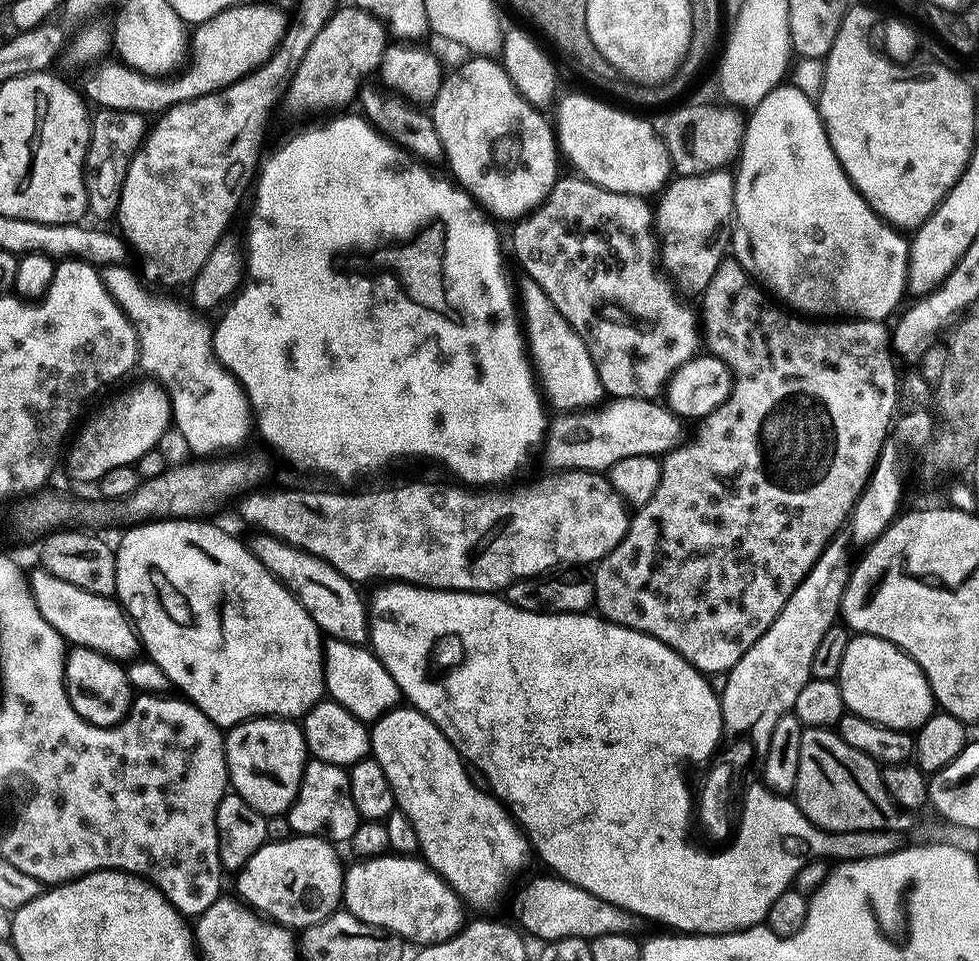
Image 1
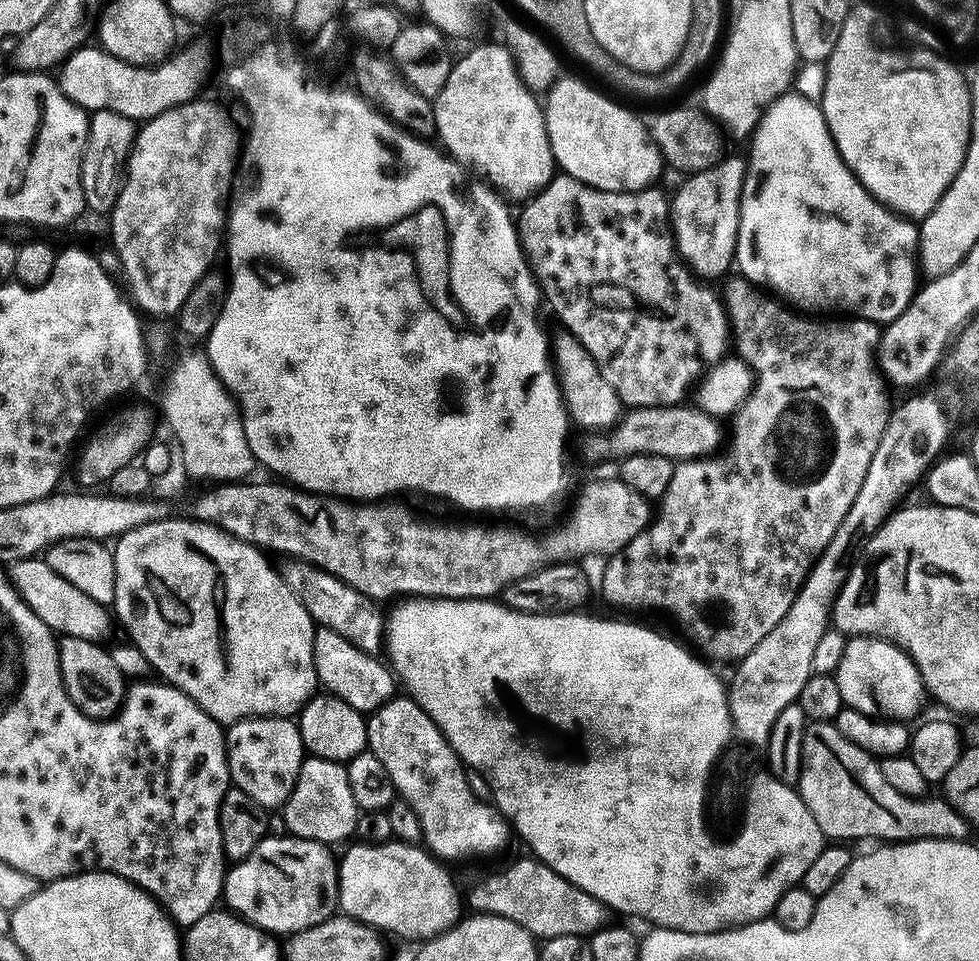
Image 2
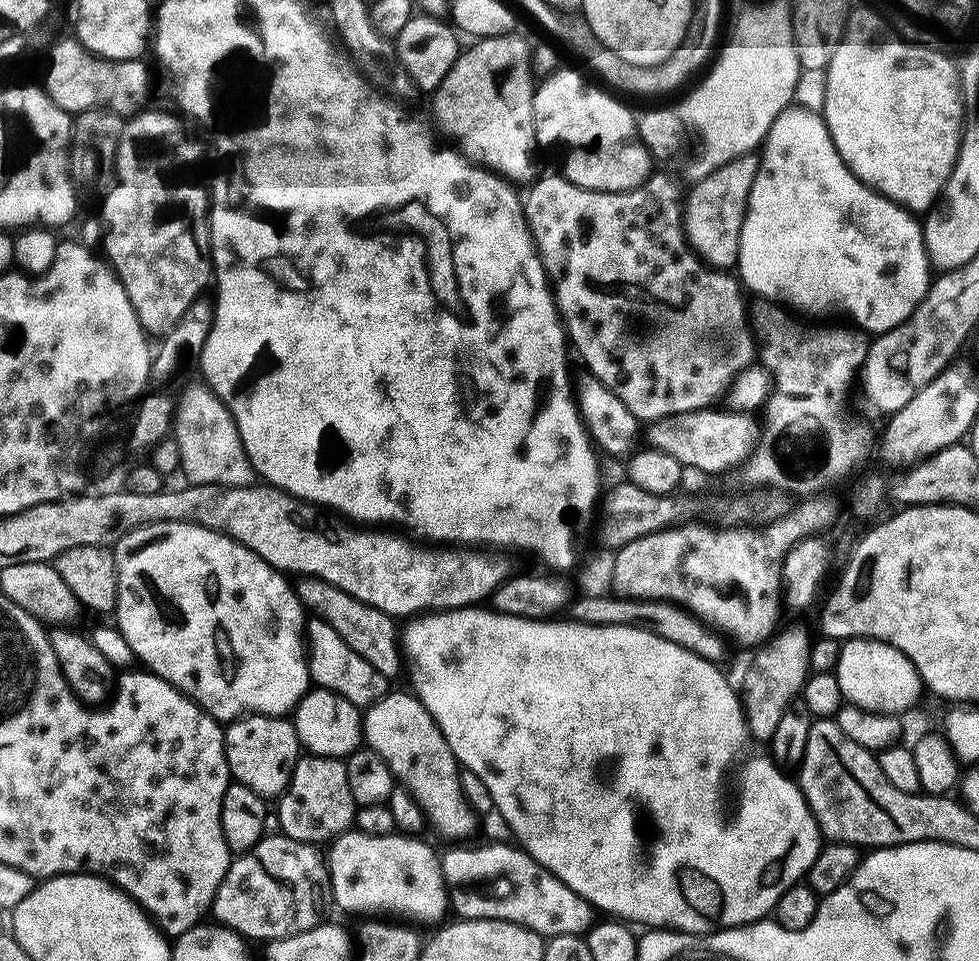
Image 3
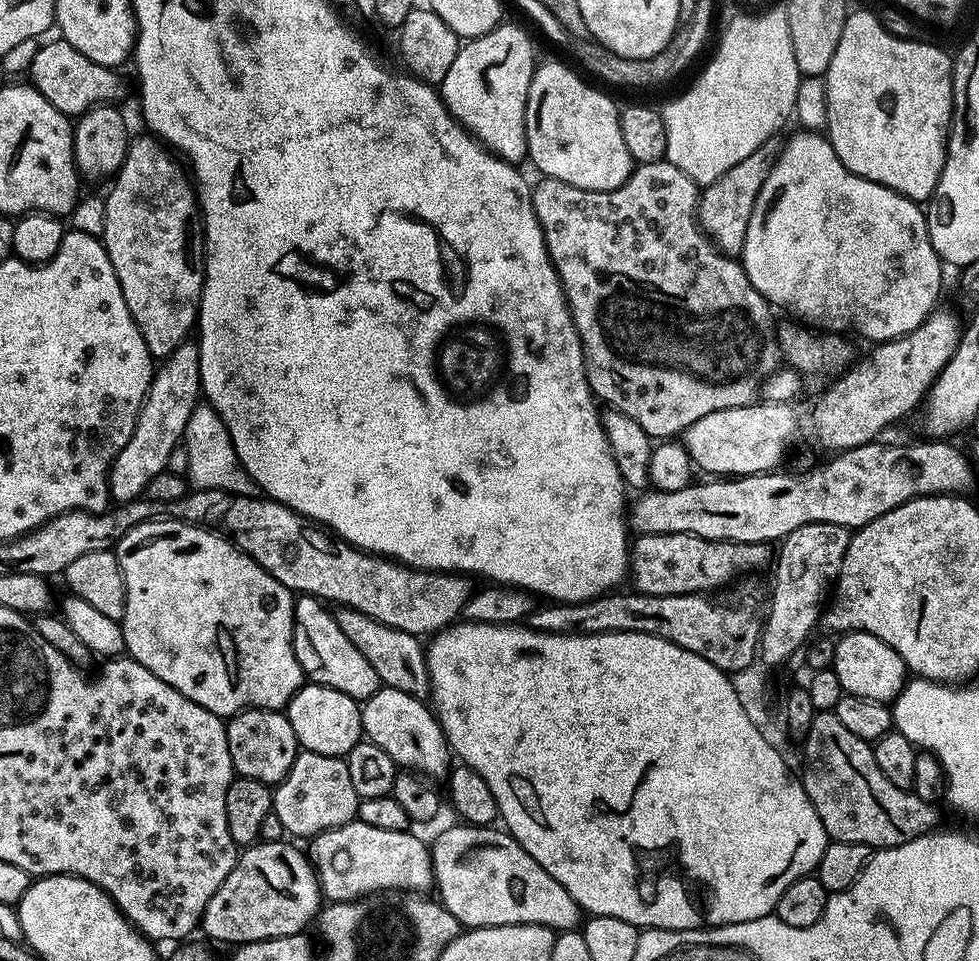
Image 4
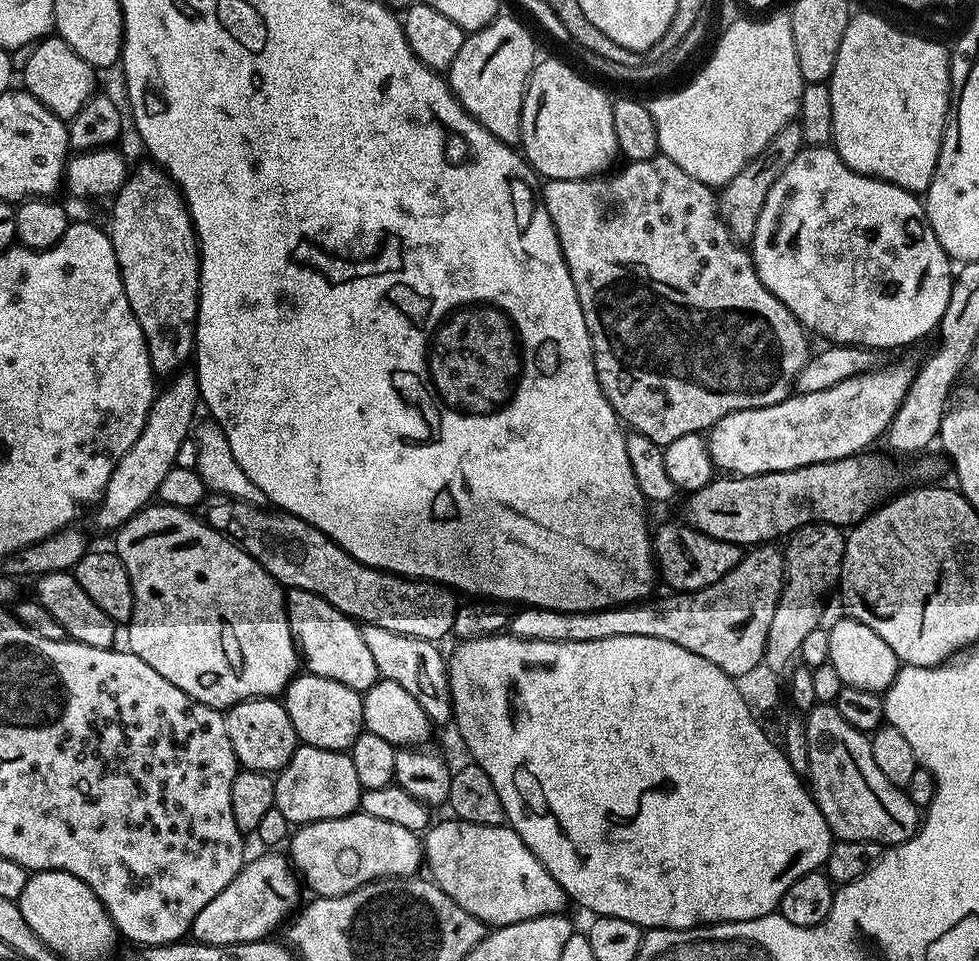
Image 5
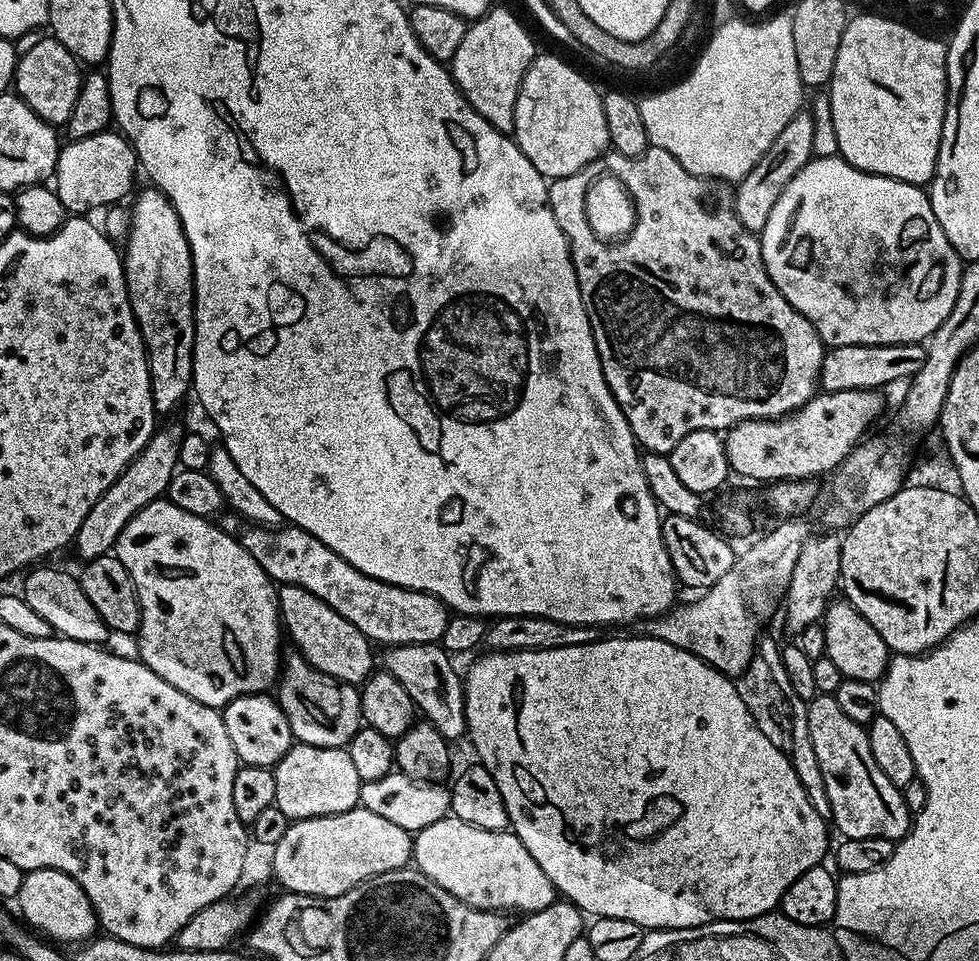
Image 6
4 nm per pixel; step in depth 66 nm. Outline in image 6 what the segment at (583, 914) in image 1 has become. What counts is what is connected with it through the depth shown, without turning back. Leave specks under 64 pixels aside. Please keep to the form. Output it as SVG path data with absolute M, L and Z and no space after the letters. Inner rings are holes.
M449 814L426 826L426 830L415 833L412 860L430 882L442 886L442 890L454 894L454 898L472 908L482 908L485 912L513 908L519 914L527 914L546 910L546 906L558 899L556 887L546 878L542 866L534 862L530 850L522 846L511 830L482 830Z

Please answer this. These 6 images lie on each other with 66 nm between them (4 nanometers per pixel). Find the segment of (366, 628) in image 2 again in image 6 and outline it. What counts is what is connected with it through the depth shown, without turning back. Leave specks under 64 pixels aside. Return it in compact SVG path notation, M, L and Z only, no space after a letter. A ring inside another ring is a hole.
M439 643L435 644L393 644L387 649L384 656L383 671L389 672L410 694L413 705L422 711L423 719L428 720L442 734L445 740L455 742L459 736L465 735L468 723L464 714L464 688L462 685L461 673L456 673L456 668L452 665L453 657L445 652Z

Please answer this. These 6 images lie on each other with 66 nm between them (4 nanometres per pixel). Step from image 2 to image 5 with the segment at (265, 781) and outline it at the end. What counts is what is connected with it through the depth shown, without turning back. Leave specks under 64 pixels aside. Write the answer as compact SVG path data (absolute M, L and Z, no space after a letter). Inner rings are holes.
M276 698L241 700L224 712L226 734L230 734L230 746L234 746L236 763L249 772L275 774L294 754L298 737L283 703Z

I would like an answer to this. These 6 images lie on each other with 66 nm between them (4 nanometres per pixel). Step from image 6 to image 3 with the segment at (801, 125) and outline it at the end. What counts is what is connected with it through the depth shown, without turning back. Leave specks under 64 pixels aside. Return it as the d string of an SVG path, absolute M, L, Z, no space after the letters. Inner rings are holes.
M759 155L739 156L726 162L726 166L714 170L714 174L695 181L691 185L692 189L687 189L684 202L684 234L692 245L693 252L713 267L728 270L736 264L742 222L759 165Z

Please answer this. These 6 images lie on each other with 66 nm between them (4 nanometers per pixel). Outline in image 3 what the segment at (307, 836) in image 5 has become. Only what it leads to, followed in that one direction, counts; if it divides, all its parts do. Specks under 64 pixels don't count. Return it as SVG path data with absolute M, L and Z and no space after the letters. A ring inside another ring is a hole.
M349 830L327 845L328 887L331 899L348 912L376 912L379 908L401 908L418 920L440 916L450 908L448 886L440 869L440 856L424 840L412 834L379 836L359 830Z

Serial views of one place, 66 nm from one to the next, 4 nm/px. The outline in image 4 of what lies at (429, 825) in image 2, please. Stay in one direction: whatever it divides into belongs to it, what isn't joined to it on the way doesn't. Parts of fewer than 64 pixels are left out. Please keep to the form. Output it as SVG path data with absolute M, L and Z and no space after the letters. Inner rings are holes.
M382 686L369 700L363 701L360 709L363 735L382 746L401 769L419 772L429 778L444 778L450 771L448 740L440 729L435 711L424 703L421 697Z

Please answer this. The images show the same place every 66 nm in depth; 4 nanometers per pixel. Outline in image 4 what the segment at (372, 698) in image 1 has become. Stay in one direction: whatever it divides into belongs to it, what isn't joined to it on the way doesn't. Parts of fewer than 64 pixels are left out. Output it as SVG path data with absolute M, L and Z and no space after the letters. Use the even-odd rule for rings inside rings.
M307 594L297 595L292 605L292 649L304 675L311 683L342 690L358 702L369 700L382 687L378 674L374 674L374 666L366 662L362 650L346 638L335 615L324 608L325 601Z

